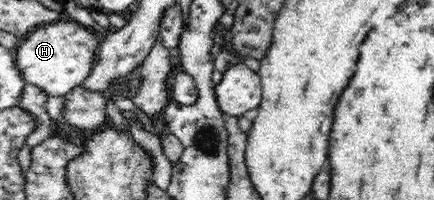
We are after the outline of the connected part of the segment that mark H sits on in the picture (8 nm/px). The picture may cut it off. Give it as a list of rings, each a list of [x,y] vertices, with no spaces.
[[[57,22],[49,25],[42,25],[32,28],[28,34],[18,38],[16,43],[16,67],[24,79],[24,84],[34,85],[48,97],[64,97],[70,92],[74,86],[83,84],[84,79],[88,78],[90,68],[92,66],[92,58],[94,58],[94,50],[99,50],[99,44],[102,38],[86,27],[74,22]]]

